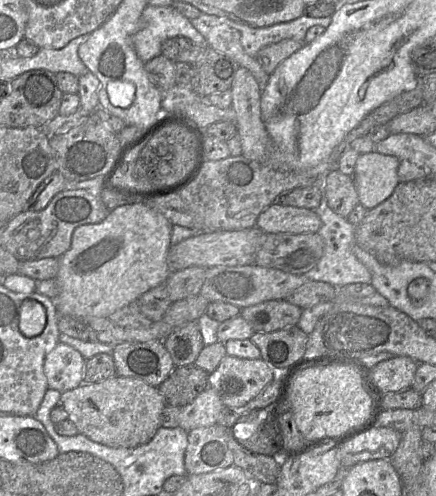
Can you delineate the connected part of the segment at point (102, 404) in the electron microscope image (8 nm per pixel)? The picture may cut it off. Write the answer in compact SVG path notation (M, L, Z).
M116 375L97 383L82 383L61 393L59 406L67 412L68 419L76 425L79 434L106 446L135 448L148 443L161 427L161 414L166 403L158 388L141 379Z

